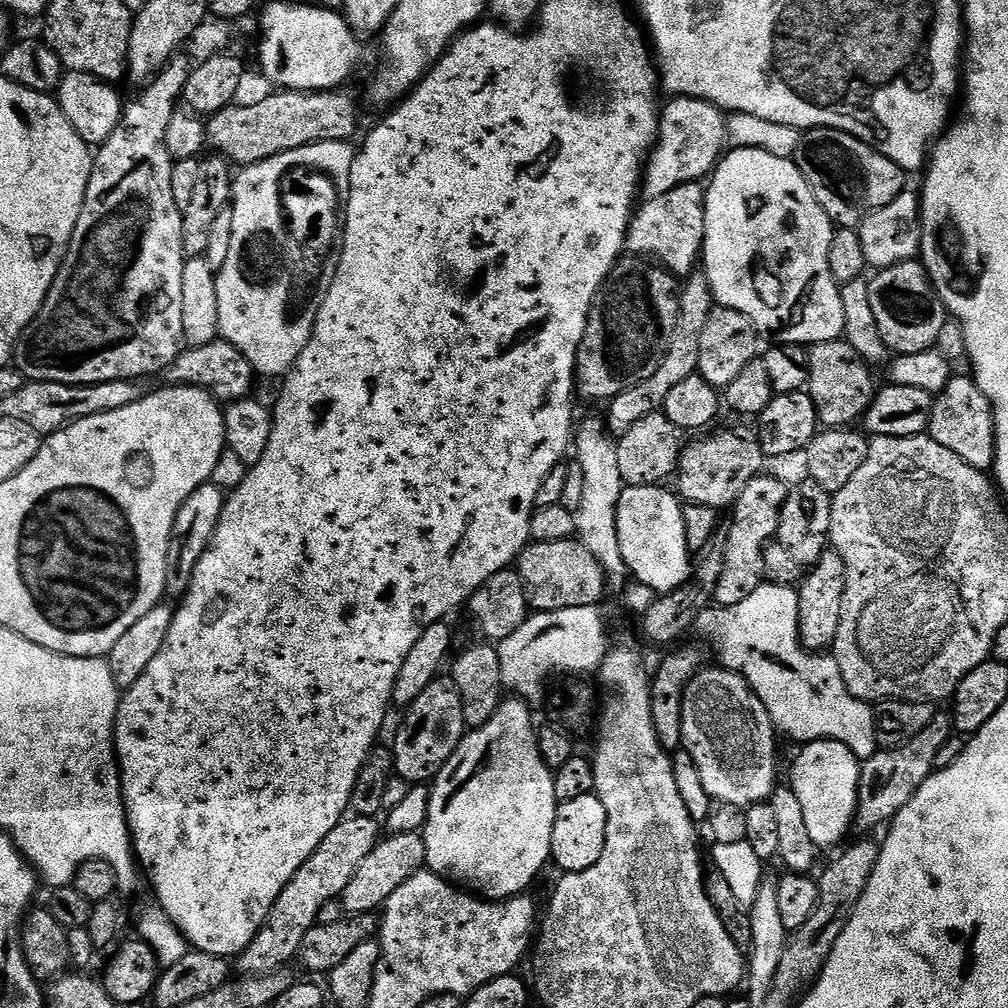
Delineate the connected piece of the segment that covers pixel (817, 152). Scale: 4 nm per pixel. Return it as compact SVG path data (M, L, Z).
M810 128L801 135L798 142L796 155L794 157L798 170L802 174L802 178L806 178L806 182L810 186L810 190L814 194L819 211L824 211L830 219L833 220L833 225L842 228L856 228L864 219L874 210L882 210L882 206L890 206L890 202L894 202L894 198L898 198L898 194L902 194L906 190L906 173L904 169L898 167L894 162L890 162L890 158L883 156L876 148L870 147L866 142L862 142L858 138L854 138L850 134L846 134L842 130L834 130L833 128Z

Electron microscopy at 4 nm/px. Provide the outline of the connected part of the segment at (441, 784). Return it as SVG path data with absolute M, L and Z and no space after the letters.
M519 698L501 699L498 710L495 714L492 715L492 717L490 718L490 722L486 722L480 728L471 729L471 731L469 731L467 735L465 735L464 739L461 740L460 745L458 745L458 747L456 747L456 749L454 750L454 754L450 754L450 758L446 762L446 766L442 766L442 770L440 771L440 773L438 773L438 775L436 775L436 779L431 781L430 784L430 806L428 807L428 817L426 818L426 822L424 823L422 829L424 846L426 848L426 858L424 859L424 862L427 871L438 874L444 880L449 881L486 900L511 900L514 896L519 896L521 894L527 893L529 891L528 887L530 887L531 884L535 882L536 875L538 875L544 867L549 867L552 858L552 835L554 834L554 818L556 817L556 809L558 807L558 801L556 799L556 795L554 794L554 772L553 769L550 769L546 766L546 762L540 757L540 741L538 739L538 732L535 727L532 729L532 716L528 712L531 712L529 705L525 704L524 701Z

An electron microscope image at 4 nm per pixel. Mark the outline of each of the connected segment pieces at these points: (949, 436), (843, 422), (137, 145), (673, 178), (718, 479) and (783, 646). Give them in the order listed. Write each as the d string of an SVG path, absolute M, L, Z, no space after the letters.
M953 375L948 384L932 401L932 417L928 423L927 435L932 437L938 446L954 450L962 462L981 470L993 467L996 458L996 419L992 416L992 407L978 390L971 375Z
M841 338L830 342L818 342L808 348L808 386L810 398L814 398L814 406L818 410L818 418L825 429L846 428L856 423L868 411L874 399L872 388L872 372L867 360L863 360Z
M184 54L172 57L169 64L139 89L136 101L123 109L120 124L114 130L114 134L105 144L99 145L92 162L92 173L86 190L86 198L82 206L82 214L74 226L72 240L68 244L68 253L64 255L62 266L54 278L54 282L48 291L48 297L44 305L38 310L36 317L30 322L30 326L20 336L14 353L14 366L23 374L25 381L31 382L58 382L70 386L90 386L104 382L118 382L119 380L143 381L144 376L156 376L167 373L169 366L178 359L185 347L184 331L182 330L182 270L184 269L184 247L182 246L182 222L184 217L174 202L174 190L170 190L170 174L174 163L171 154L167 150L164 140L167 127L170 126L172 117L178 112L181 103L186 78L190 78L194 64L188 61Z
M677 96L669 101L665 108L663 105L659 109L660 129L656 131L656 142L644 166L644 200L662 198L662 194L670 194L670 190L678 186L703 181L726 152L728 121L721 109L710 102L695 100L689 96Z
M736 428L733 432L715 432L701 435L696 438L701 440L696 440L693 444L683 445L678 465L678 495L681 501L690 504L728 510L736 503L738 494L746 490L749 482L765 471L766 457L755 431L747 432L744 428Z
M762 583L750 598L733 608L710 606L696 620L695 635L709 640L723 667L739 672L766 706L781 733L801 745L813 740L837 740L863 762L876 753L876 714L873 705L850 694L830 654L809 652L800 642L799 591L787 584Z

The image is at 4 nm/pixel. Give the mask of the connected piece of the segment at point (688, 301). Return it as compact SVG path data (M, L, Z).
M693 271L682 284L678 326L674 326L674 338L670 338L670 346L664 349L662 366L658 366L658 370L654 370L654 374L646 378L646 382L618 394L607 405L606 428L613 437L626 434L626 430L630 430L634 422L642 422L642 418L661 411L670 390L674 390L674 386L679 386L684 379L697 375L698 342L702 342L702 330L706 330L706 318L710 318L713 307L712 287L708 285L708 279L704 277L703 271Z

